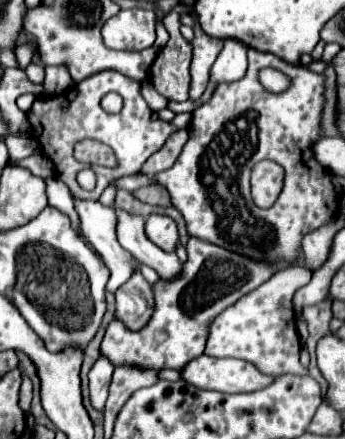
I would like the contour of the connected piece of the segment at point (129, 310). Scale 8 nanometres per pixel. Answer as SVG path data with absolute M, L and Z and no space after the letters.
M135 272L133 278L115 292L115 318L133 332L149 322L153 306L153 290L141 272Z

